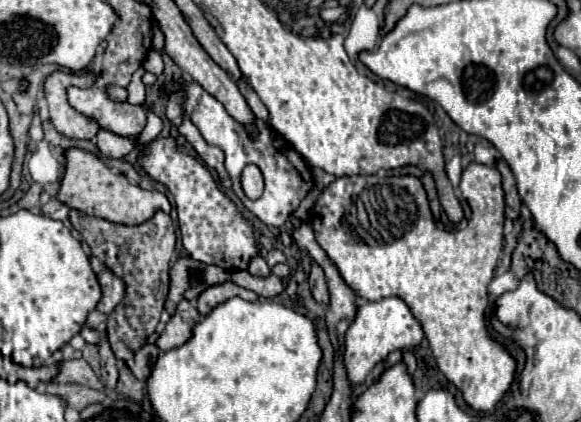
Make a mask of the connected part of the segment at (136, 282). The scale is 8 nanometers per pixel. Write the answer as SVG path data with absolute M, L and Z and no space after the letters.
M71 211L69 219L71 225L89 243L93 255L99 257L105 267L125 283L125 297L107 319L107 335L115 357L129 361L133 353L141 349L141 345L145 345L147 337L155 333L155 327L159 323L159 313L163 311L163 301L169 289L169 261L173 257L177 239L175 225L163 211L157 211L149 221L137 227L109 223L81 211Z

